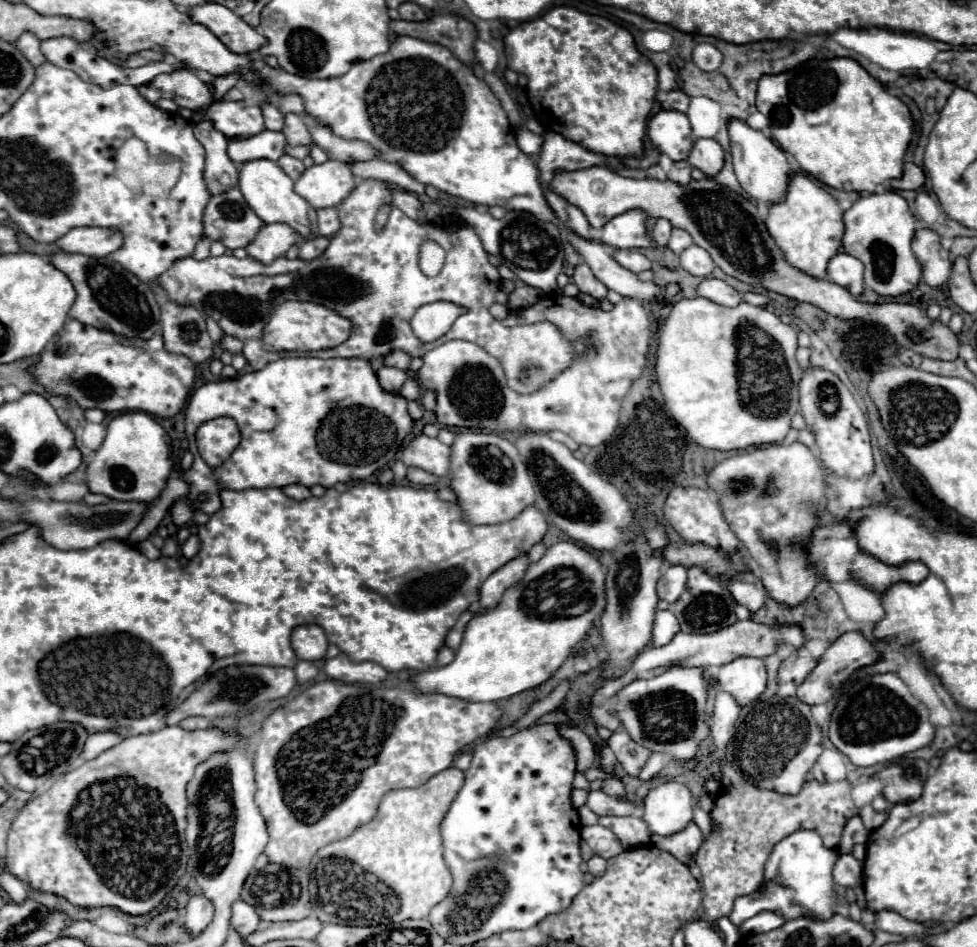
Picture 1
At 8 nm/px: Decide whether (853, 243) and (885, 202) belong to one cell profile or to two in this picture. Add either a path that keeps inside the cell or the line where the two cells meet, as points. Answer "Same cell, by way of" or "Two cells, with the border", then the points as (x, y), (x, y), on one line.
Same cell, by way of (868, 220)

